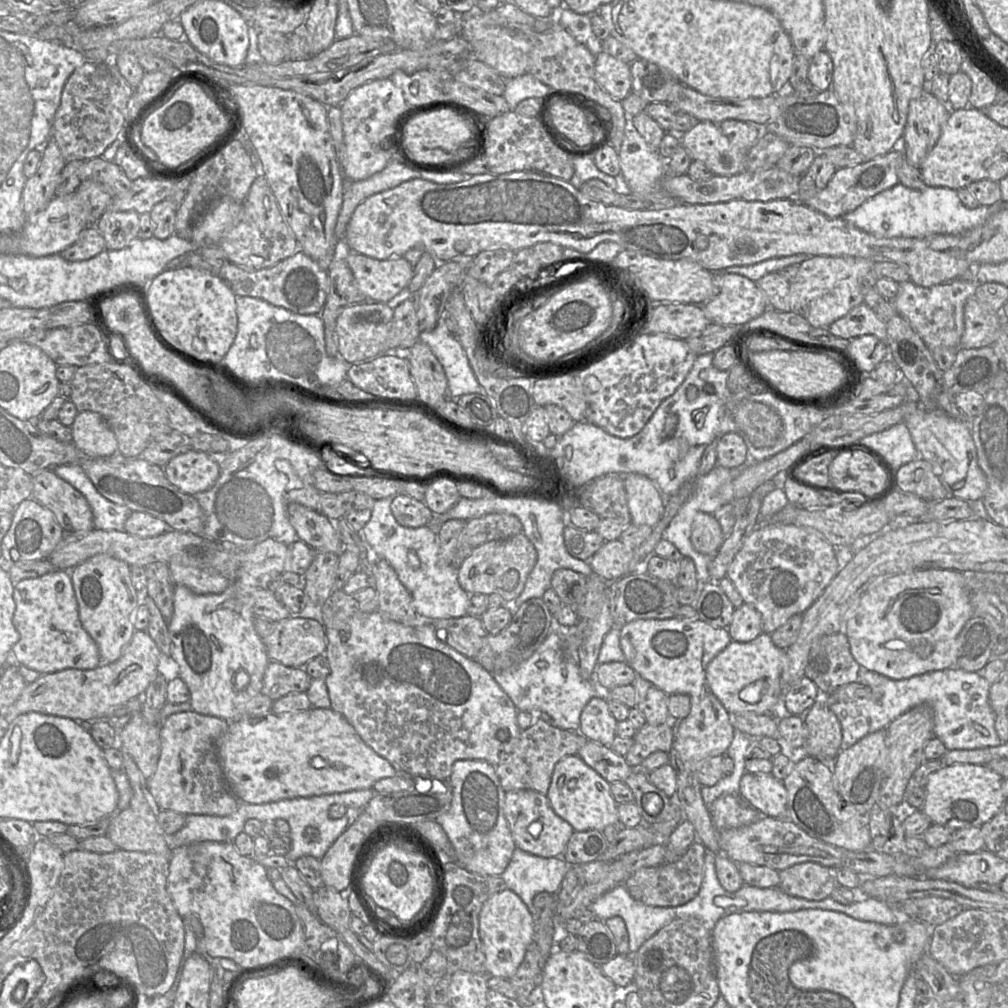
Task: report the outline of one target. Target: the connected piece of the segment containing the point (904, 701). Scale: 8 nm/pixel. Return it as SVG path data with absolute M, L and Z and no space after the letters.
M953 666L907 679L893 680L861 667L858 681L872 689L871 699L828 702L841 725L842 749L853 746L870 733L885 730L893 720L921 704L932 708L934 735L943 742L947 751L996 747L1003 743L995 730L996 713L989 702L991 684L981 672L969 672Z

